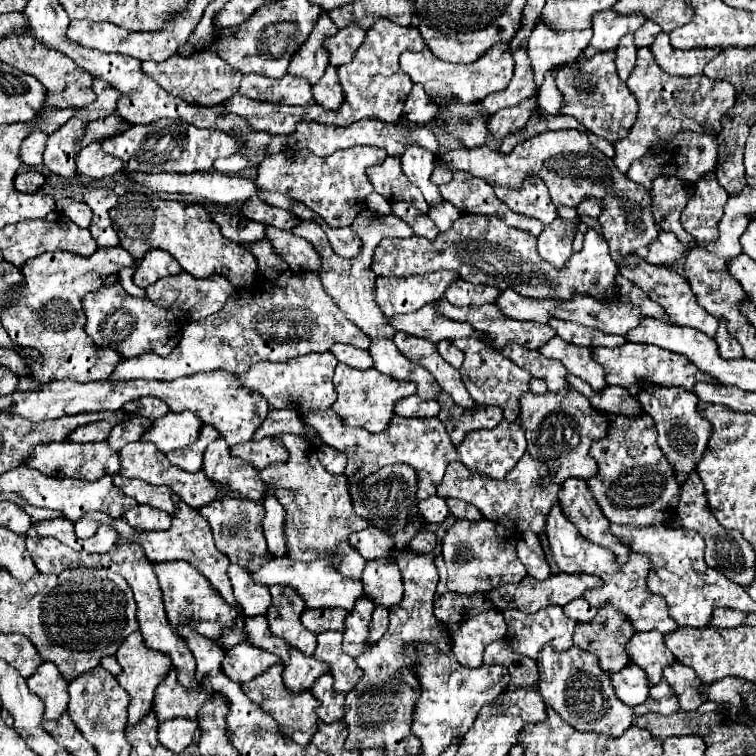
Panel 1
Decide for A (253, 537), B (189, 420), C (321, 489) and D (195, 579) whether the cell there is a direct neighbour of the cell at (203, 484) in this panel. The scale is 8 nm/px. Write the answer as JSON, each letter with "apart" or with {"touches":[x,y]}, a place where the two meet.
{"A":{"touches":[207,503]},"B":{"touches":[153,445]},"C":"apart","D":"apart"}

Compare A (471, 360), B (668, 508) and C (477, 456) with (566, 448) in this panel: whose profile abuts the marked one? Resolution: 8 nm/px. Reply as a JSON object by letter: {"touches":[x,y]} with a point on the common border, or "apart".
{"A":{"touches":[518,403]},"B":{"touches":[591,453]},"C":{"touches":[524,434]}}

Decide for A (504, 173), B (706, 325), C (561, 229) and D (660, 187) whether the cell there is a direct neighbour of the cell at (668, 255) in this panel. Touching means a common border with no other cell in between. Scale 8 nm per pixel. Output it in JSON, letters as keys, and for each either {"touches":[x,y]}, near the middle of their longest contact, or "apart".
{"A":{"touches":[655,239]},"B":{"touches":[658,264]},"C":"apart","D":{"touches":[677,237]}}

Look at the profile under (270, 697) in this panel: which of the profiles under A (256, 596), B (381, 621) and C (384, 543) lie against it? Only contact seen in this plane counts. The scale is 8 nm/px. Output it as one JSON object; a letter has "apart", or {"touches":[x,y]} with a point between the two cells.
{"A":"apart","B":"apart","C":"apart"}

